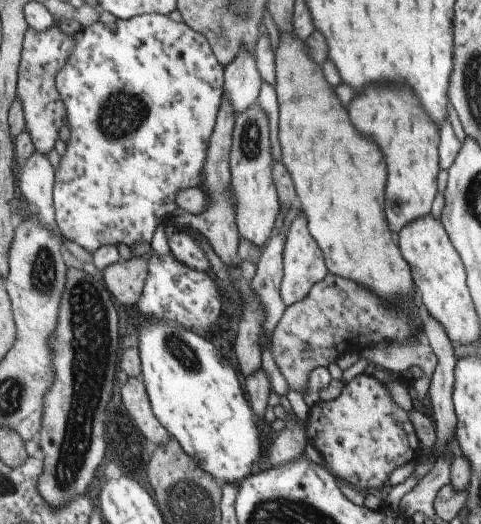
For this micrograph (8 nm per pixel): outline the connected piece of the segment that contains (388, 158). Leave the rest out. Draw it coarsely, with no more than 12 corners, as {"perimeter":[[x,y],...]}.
{"perimeter":[[402,86],[348,104],[386,162],[384,216],[395,236],[430,212],[439,126]]}

